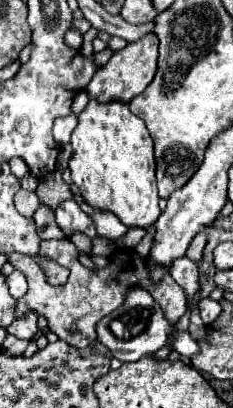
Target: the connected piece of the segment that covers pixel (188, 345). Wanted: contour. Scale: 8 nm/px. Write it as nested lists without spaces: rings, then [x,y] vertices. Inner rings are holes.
[[[132,288],[132,292],[128,292],[128,298],[124,300],[122,308],[116,308],[116,312],[112,312],[104,320],[100,320],[98,342],[104,344],[112,352],[112,356],[118,358],[120,362],[136,362],[142,356],[150,356],[164,346],[170,346],[174,352],[178,352],[182,356],[192,356],[192,354],[198,352],[196,340],[192,340],[192,336],[188,332],[178,332],[176,324],[166,320],[164,310],[160,308],[160,304],[156,304],[156,300],[144,288]],[[112,320],[120,320],[126,326],[128,340],[114,336],[114,332],[110,330]]]

